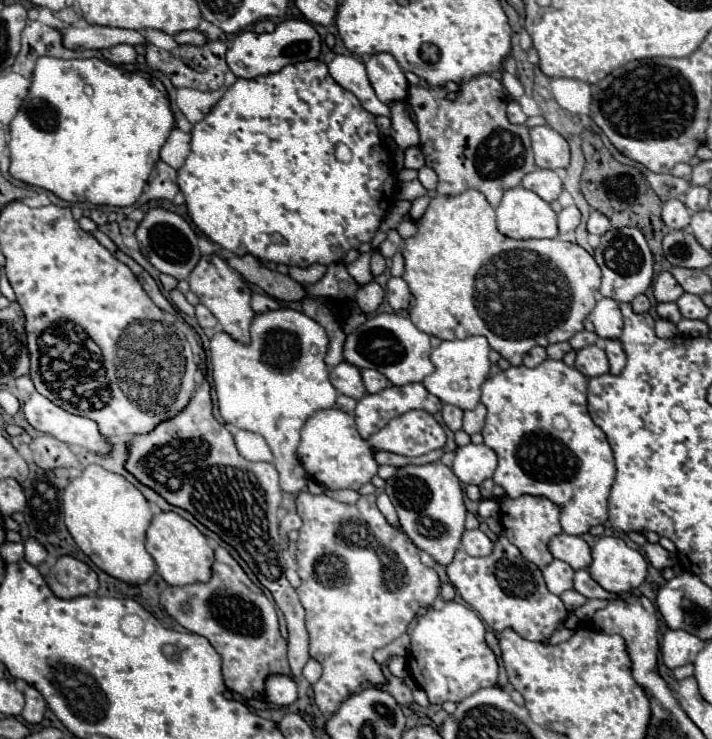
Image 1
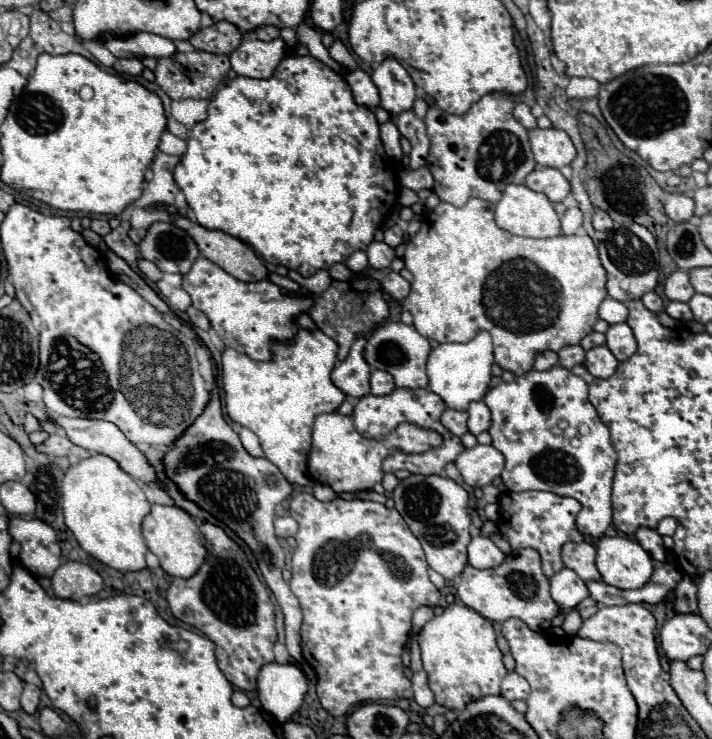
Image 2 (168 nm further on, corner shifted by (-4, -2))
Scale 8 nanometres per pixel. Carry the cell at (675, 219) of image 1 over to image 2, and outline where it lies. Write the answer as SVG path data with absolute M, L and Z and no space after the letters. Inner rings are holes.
M670 194L664 204L664 210L674 222L686 222L694 216L694 202L686 194Z

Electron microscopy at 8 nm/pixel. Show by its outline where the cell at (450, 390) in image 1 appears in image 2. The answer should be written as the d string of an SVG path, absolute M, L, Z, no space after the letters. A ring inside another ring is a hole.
M480 332L476 334L470 342L466 344L440 344L438 348L434 348L428 356L428 364L426 364L426 372L428 372L428 380L430 380L430 390L434 394L438 394L444 404L452 410L466 410L470 402L474 400L482 400L488 386L490 386L490 368L494 364L494 356L492 356L492 338L488 332Z

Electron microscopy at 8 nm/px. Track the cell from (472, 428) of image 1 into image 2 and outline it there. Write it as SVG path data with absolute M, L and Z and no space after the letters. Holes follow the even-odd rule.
M482 400L480 402L472 402L470 408L468 408L468 414L470 414L470 418L468 418L468 430L474 436L478 436L480 432L484 432L484 430L490 428L490 422L492 422L490 408Z

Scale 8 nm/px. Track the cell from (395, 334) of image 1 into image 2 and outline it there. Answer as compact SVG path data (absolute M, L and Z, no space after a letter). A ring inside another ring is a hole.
M388 322L384 326L378 326L368 338L368 344L364 350L364 358L370 364L370 368L390 372L398 388L426 388L428 386L428 376L426 376L428 354L430 354L428 340L420 336L414 326L408 326L402 322Z

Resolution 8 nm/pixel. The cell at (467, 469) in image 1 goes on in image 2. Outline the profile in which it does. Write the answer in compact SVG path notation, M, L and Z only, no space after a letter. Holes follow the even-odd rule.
M474 446L464 450L456 458L456 468L460 470L464 482L474 488L482 488L490 484L496 476L500 476L504 468L504 456L494 446Z

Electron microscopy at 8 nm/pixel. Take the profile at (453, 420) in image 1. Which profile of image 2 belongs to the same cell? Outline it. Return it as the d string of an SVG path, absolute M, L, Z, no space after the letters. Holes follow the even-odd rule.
M446 408L444 414L440 416L440 422L442 422L454 436L462 436L462 434L468 432L468 428L466 428L466 420L468 420L468 412L450 410L450 408Z

